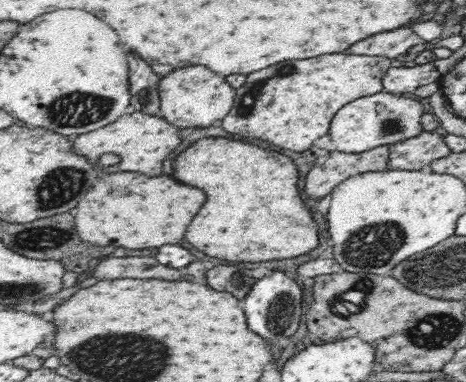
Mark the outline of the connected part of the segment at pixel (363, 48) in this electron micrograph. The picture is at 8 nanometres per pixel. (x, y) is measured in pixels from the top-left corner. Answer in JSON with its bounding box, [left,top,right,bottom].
[345,29,424,60]

